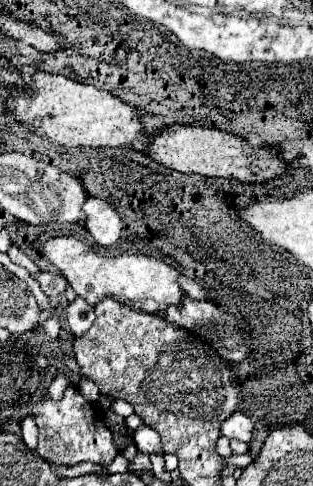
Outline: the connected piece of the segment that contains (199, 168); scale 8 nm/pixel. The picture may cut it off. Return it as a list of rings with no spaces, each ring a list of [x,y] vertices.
[[[181,124],[165,126],[153,136],[145,154],[169,170],[191,172],[209,178],[235,178],[241,182],[267,182],[271,178],[281,176],[287,168],[277,150],[271,148],[253,150],[247,144],[247,140],[239,136],[203,126],[181,126]]]

